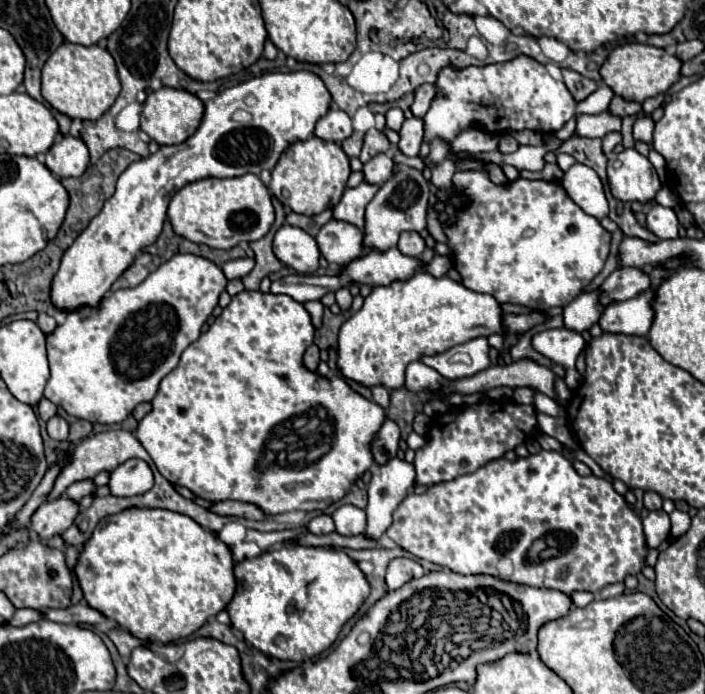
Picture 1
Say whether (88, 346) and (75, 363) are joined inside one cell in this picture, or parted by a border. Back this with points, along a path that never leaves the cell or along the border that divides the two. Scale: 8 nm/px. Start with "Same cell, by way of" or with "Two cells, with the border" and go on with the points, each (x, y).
Same cell, by way of (88, 359)

